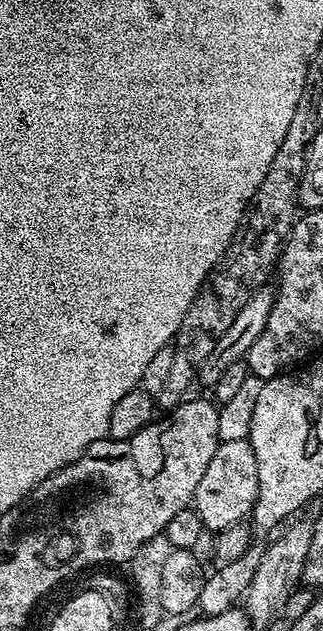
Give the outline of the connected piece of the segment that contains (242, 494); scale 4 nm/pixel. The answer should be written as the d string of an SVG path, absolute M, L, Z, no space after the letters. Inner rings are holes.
M250 438L223 441L220 442L217 453L213 453L201 482L197 484L193 509L201 517L204 528L214 533L234 523L244 522L254 512L258 492L257 457L253 453Z

